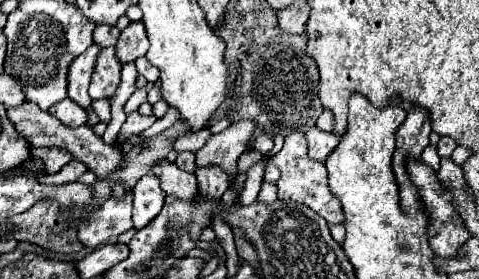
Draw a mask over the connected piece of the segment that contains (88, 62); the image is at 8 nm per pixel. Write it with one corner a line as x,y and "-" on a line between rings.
91,44
81,56
77,56
69,68
69,98
73,102
77,102
81,108
87,110
87,126
95,126
99,122
99,116
95,114
95,110
91,108
91,98
87,94
87,86
91,80
91,74
95,70
95,62
97,56
101,52
99,44

